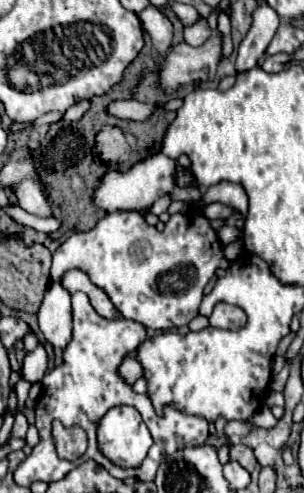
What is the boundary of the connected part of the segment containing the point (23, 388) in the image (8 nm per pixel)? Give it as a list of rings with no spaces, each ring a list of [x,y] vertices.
[[[24,379],[18,380],[17,385],[16,385],[16,393],[18,397],[18,409],[19,410],[24,409],[24,404],[27,399],[31,386],[32,384],[27,382]]]

